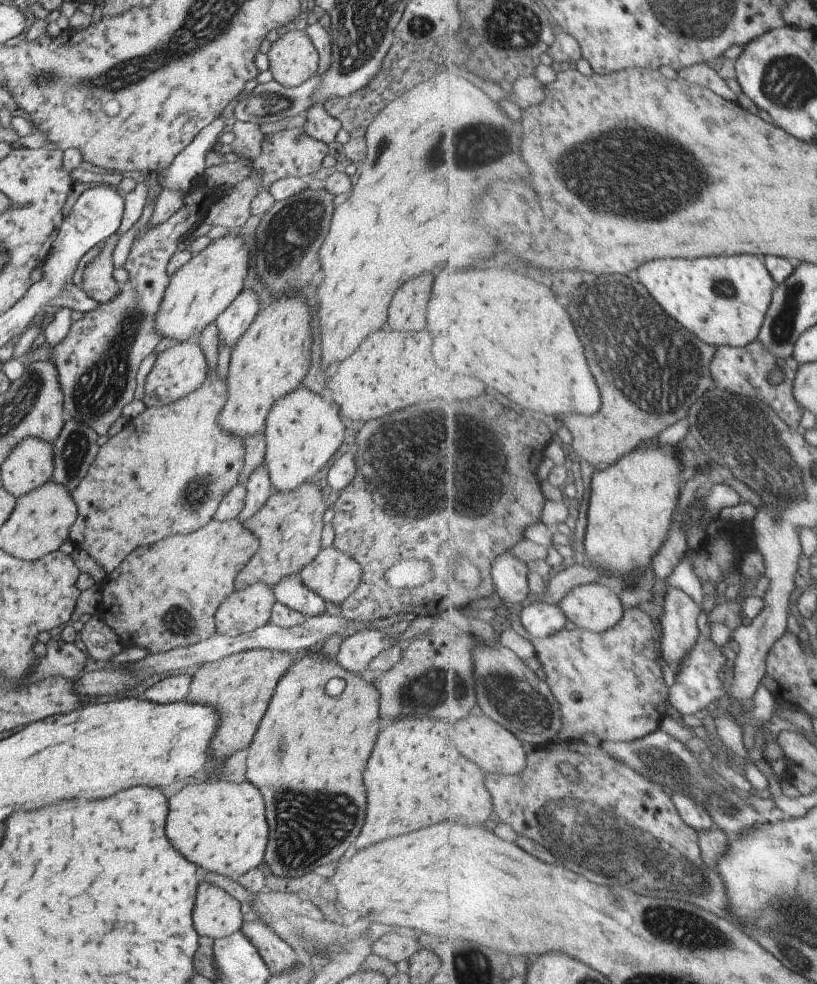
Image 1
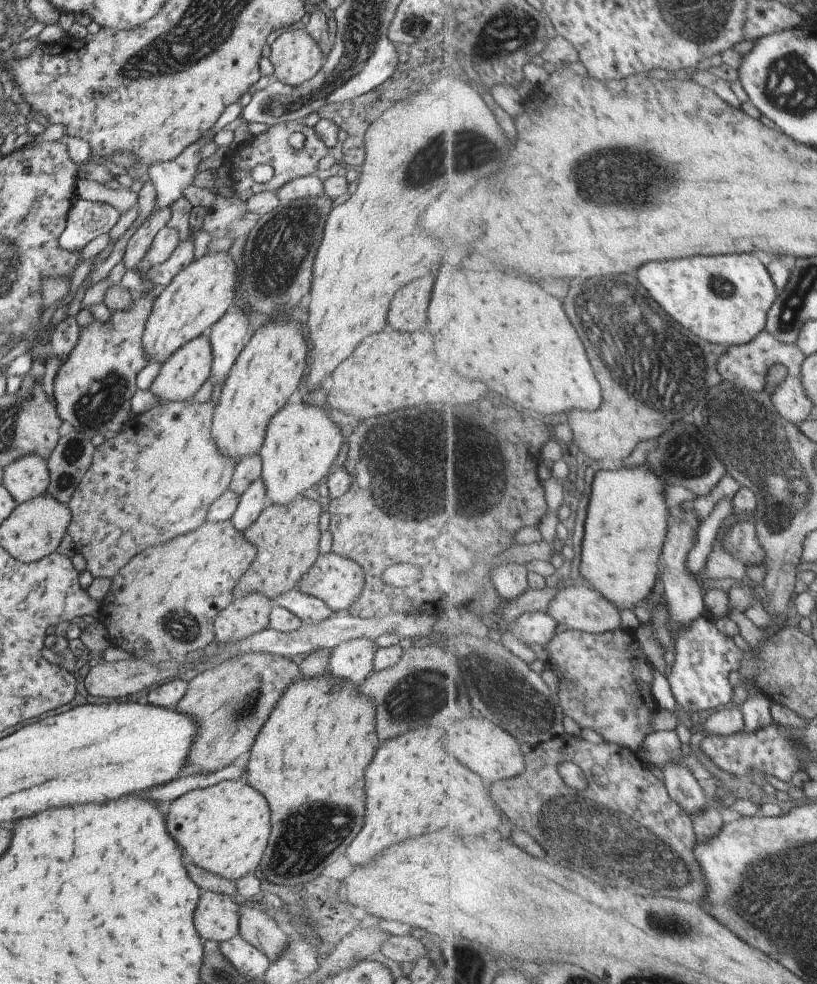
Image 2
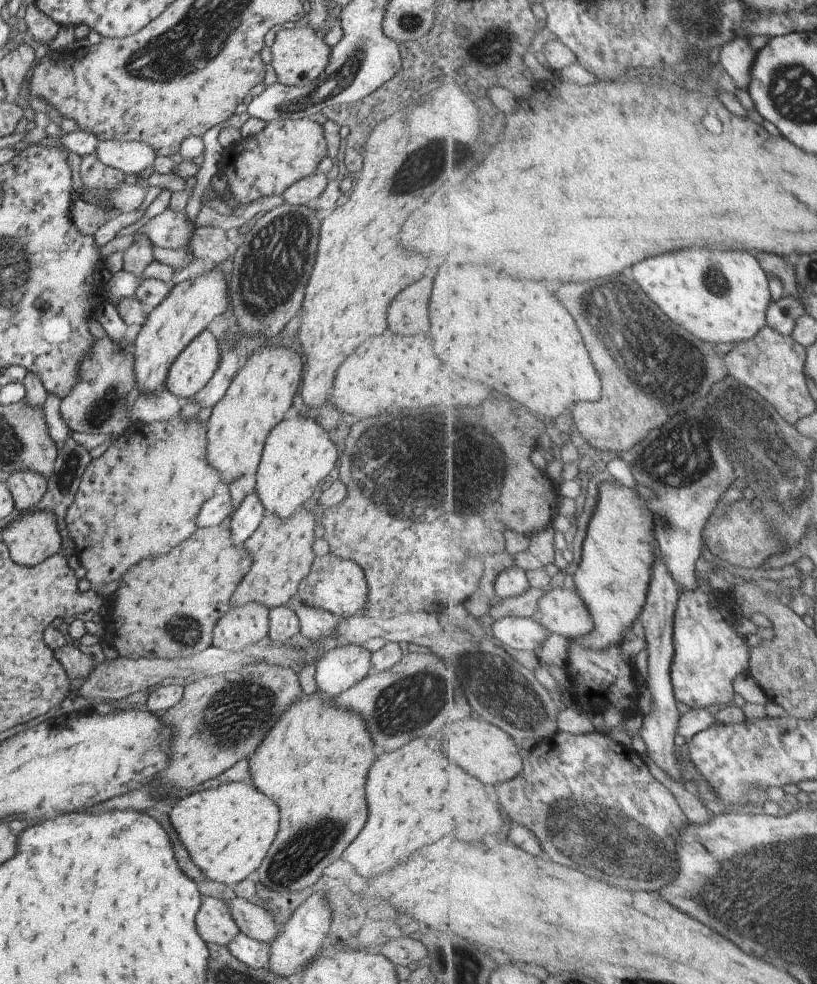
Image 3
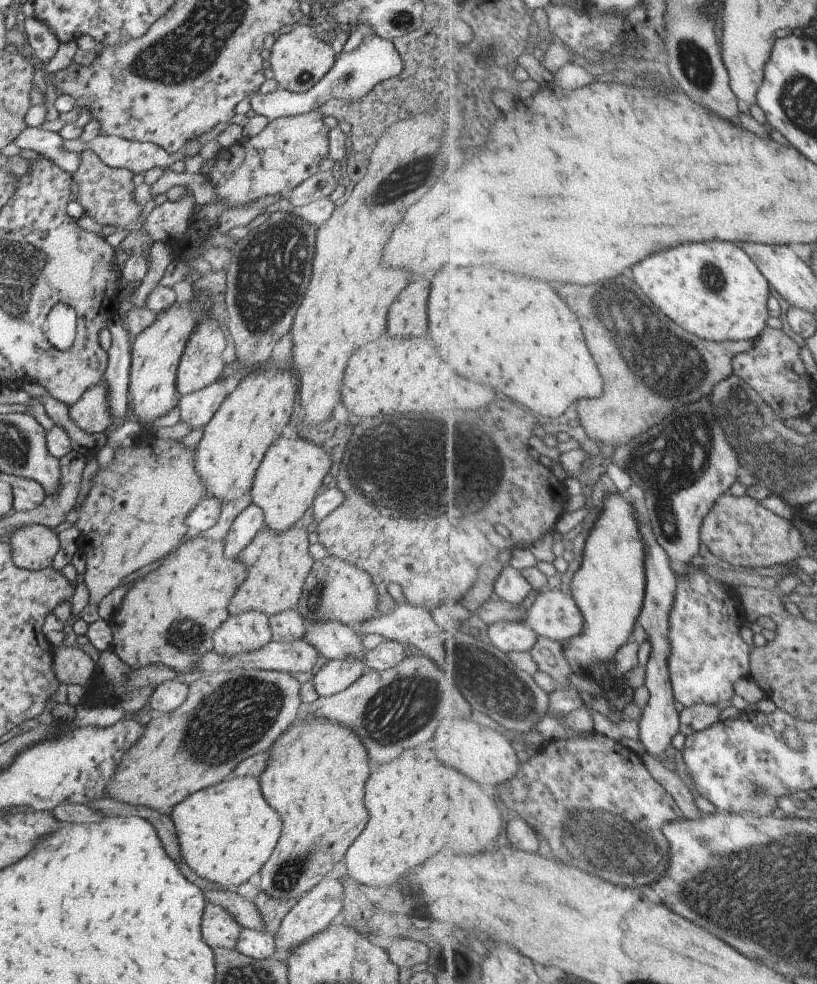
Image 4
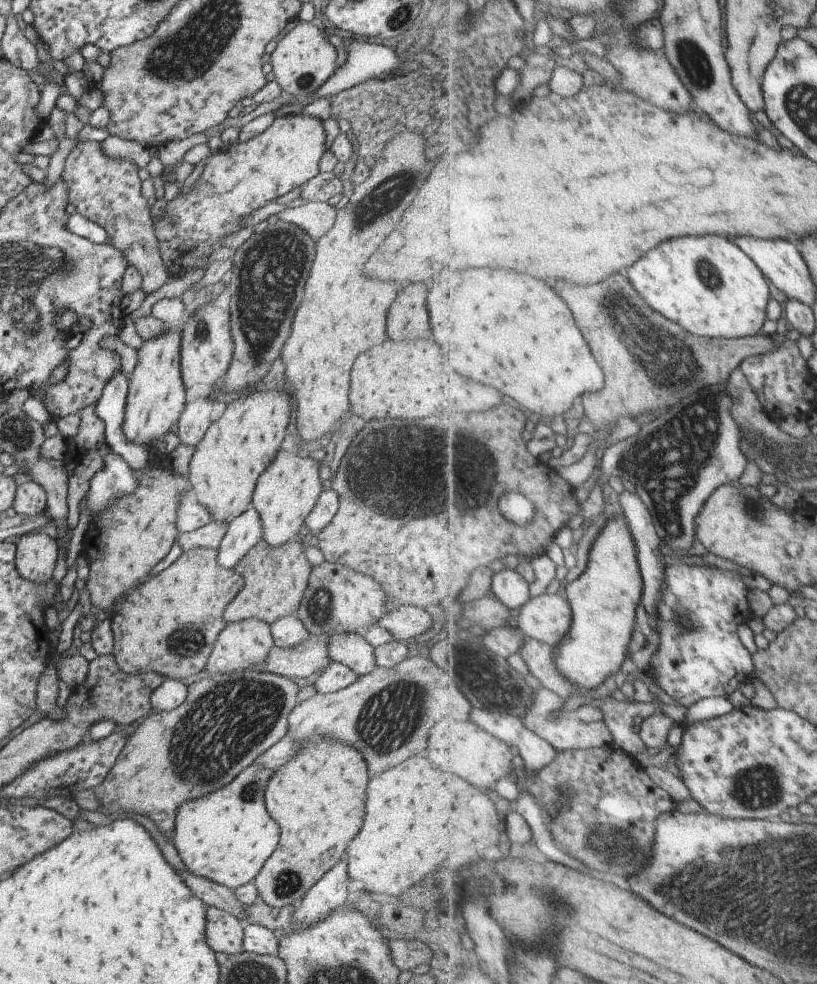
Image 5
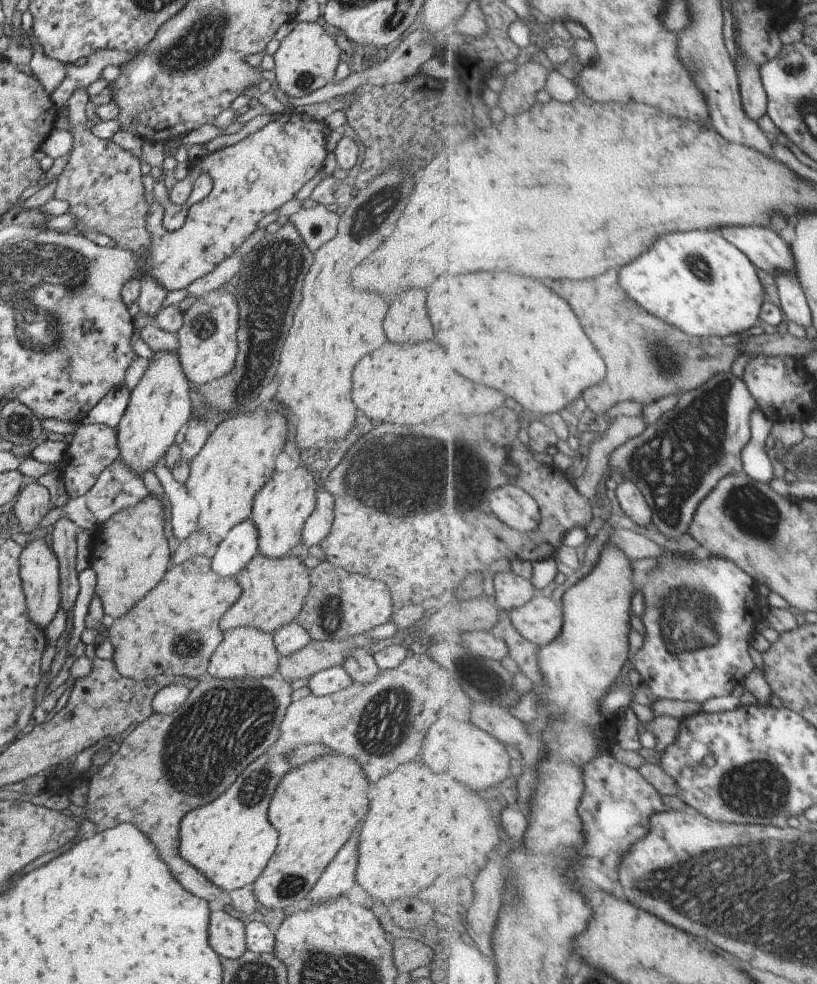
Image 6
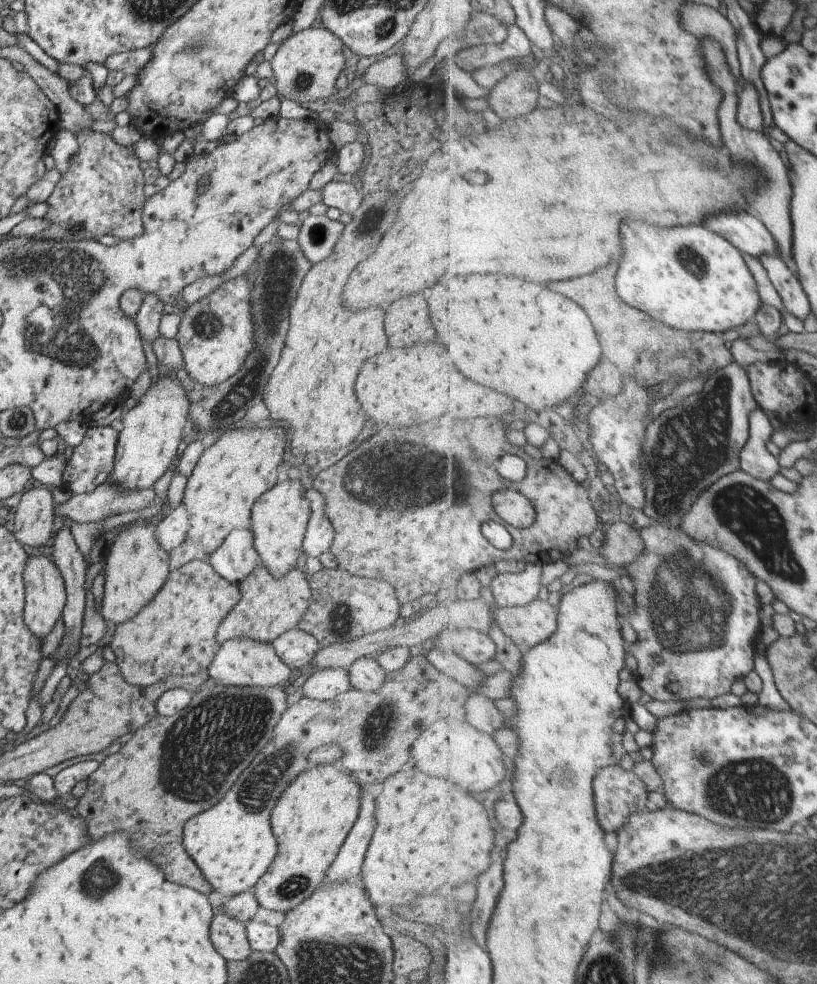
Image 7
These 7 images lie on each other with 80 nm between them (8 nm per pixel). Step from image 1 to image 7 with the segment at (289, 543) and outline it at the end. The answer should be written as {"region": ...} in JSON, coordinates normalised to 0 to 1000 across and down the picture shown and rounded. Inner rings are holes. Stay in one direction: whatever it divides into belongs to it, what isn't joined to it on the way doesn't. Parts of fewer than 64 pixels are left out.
{"region":[[[319,571],[315,572],[293,593],[295,610],[266,635],[263,650],[271,654],[280,648],[295,646],[329,653],[345,642],[361,637],[378,614],[379,596],[376,587],[373,581],[364,579],[362,575],[346,585],[335,586]]]}

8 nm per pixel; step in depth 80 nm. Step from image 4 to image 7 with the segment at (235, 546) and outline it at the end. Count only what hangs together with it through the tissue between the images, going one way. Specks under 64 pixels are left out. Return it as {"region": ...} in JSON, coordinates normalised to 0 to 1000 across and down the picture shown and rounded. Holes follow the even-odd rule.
{"region":[[[285,538],[256,565],[259,578],[280,591],[295,591],[317,572],[306,538]]]}

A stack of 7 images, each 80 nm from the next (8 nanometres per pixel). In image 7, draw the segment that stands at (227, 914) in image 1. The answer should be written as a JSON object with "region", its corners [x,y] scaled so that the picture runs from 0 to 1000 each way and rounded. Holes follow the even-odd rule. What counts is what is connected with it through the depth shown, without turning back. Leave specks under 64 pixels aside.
{"region":[[[272,926],[261,928],[255,952],[266,970],[269,970],[275,977],[297,976],[308,966],[299,940]]]}

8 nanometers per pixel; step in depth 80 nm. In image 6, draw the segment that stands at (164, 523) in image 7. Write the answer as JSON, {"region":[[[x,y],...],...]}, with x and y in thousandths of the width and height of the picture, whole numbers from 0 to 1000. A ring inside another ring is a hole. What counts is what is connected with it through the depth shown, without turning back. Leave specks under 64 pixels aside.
{"region":[[[197,463],[185,475],[208,511],[208,534],[212,543],[224,549],[229,543],[241,539],[244,516],[236,506],[230,507],[229,497],[223,490],[214,489]]]}

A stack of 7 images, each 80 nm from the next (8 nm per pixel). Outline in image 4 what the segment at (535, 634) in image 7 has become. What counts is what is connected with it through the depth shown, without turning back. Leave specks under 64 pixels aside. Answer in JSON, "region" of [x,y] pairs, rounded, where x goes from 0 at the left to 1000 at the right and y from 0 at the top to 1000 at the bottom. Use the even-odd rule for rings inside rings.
{"region":[[[667,600],[647,614],[646,628],[641,630],[661,648],[694,652],[714,642],[715,622],[705,608],[689,600]]]}

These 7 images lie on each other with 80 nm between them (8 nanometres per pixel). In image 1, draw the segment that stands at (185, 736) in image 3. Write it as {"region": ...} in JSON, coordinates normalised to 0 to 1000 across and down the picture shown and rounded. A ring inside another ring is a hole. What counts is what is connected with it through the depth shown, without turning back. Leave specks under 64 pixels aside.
{"region":[[[307,660],[282,665],[264,672],[245,676],[235,686],[226,711],[233,714],[258,716],[267,726],[267,739],[255,760],[259,769],[263,769],[264,772],[271,769],[280,775],[280,772],[286,766],[293,765],[296,759],[302,759],[308,752],[316,734],[323,727],[339,692],[346,687],[349,680],[353,680],[357,672],[359,669],[349,662]]]}

